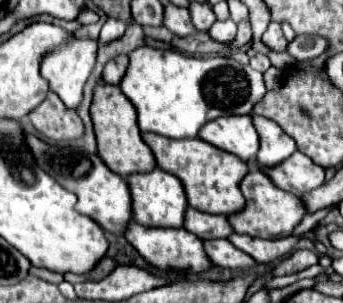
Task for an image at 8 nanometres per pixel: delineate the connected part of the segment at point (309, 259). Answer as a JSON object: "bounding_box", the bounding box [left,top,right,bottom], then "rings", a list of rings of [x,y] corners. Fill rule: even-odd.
{"bounding_box":[268,250,318,276],"rings":[[[294,250],[288,258],[284,258],[282,262],[278,262],[268,274],[270,276],[284,276],[284,274],[296,274],[302,272],[304,268],[318,264],[318,256],[310,250]]]}

